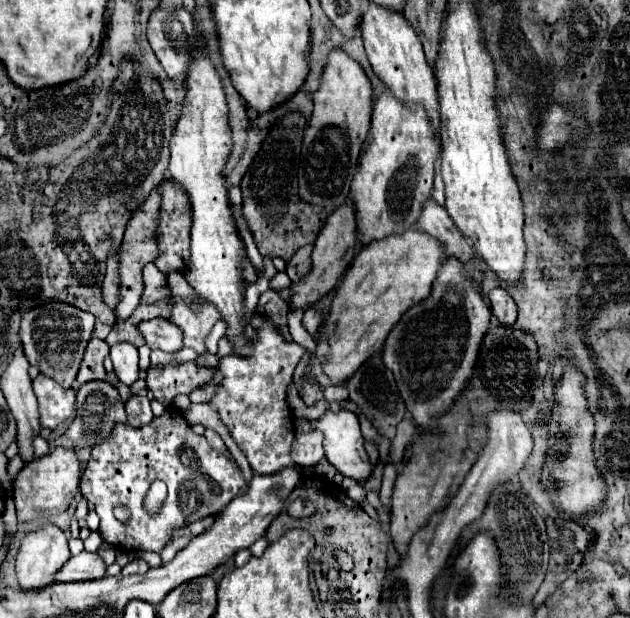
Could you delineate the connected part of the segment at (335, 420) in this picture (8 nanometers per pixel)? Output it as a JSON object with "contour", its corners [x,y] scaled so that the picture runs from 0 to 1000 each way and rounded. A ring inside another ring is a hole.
{"contour":[[[517,667],[498,683],[498,693],[514,702],[517,744],[549,773],[578,780],[590,770],[590,751],[578,728],[571,683],[562,667]]]}

